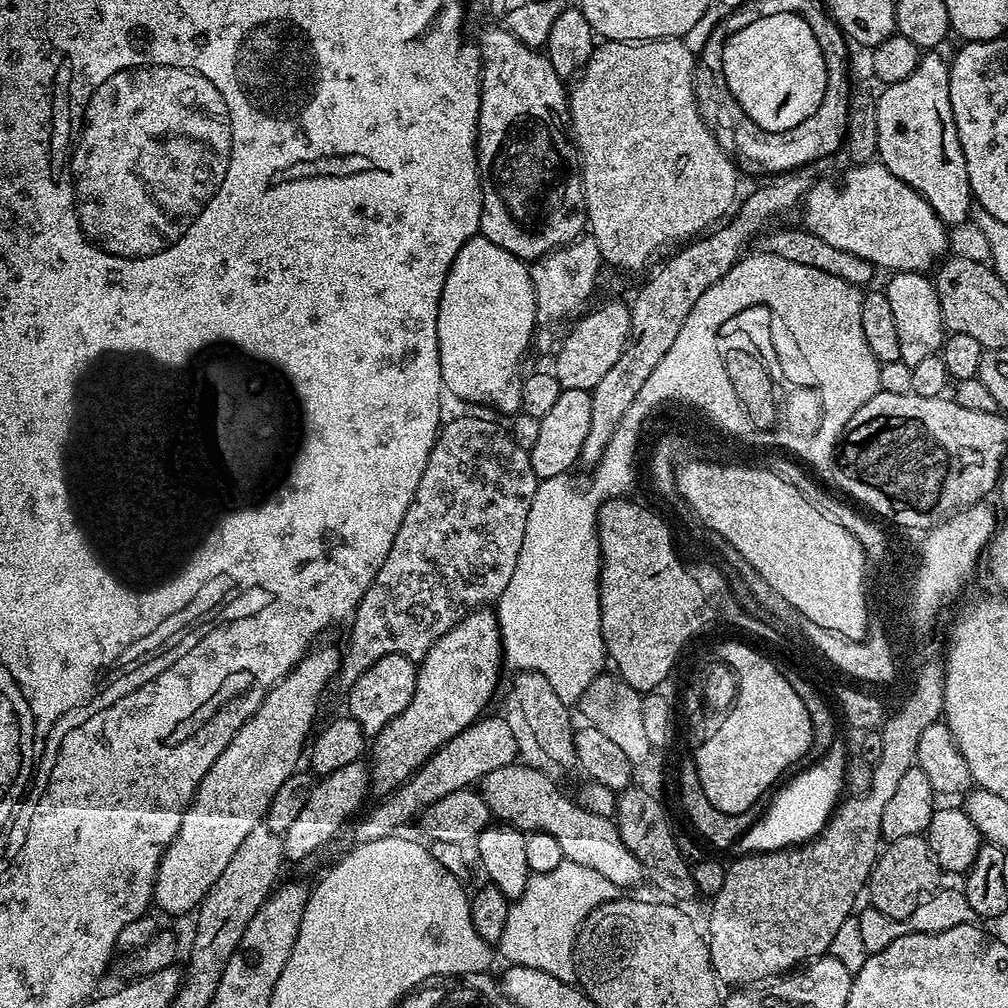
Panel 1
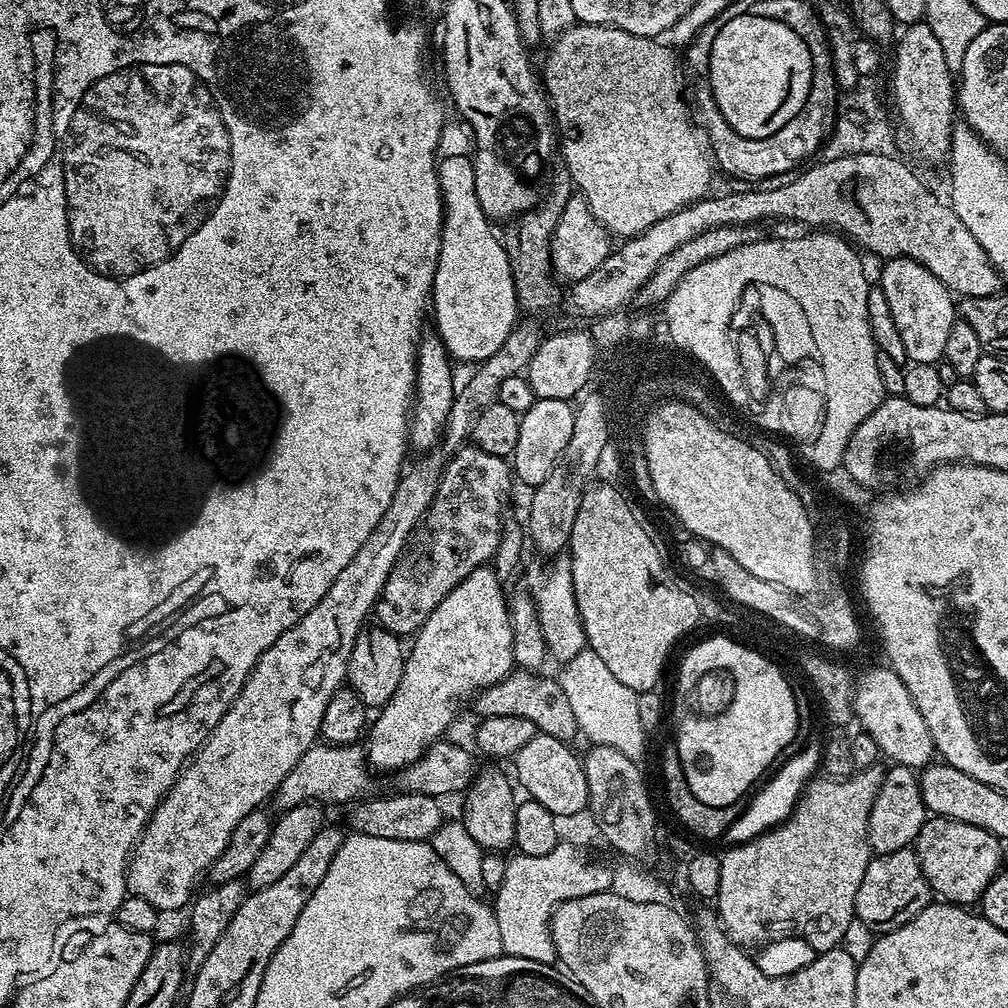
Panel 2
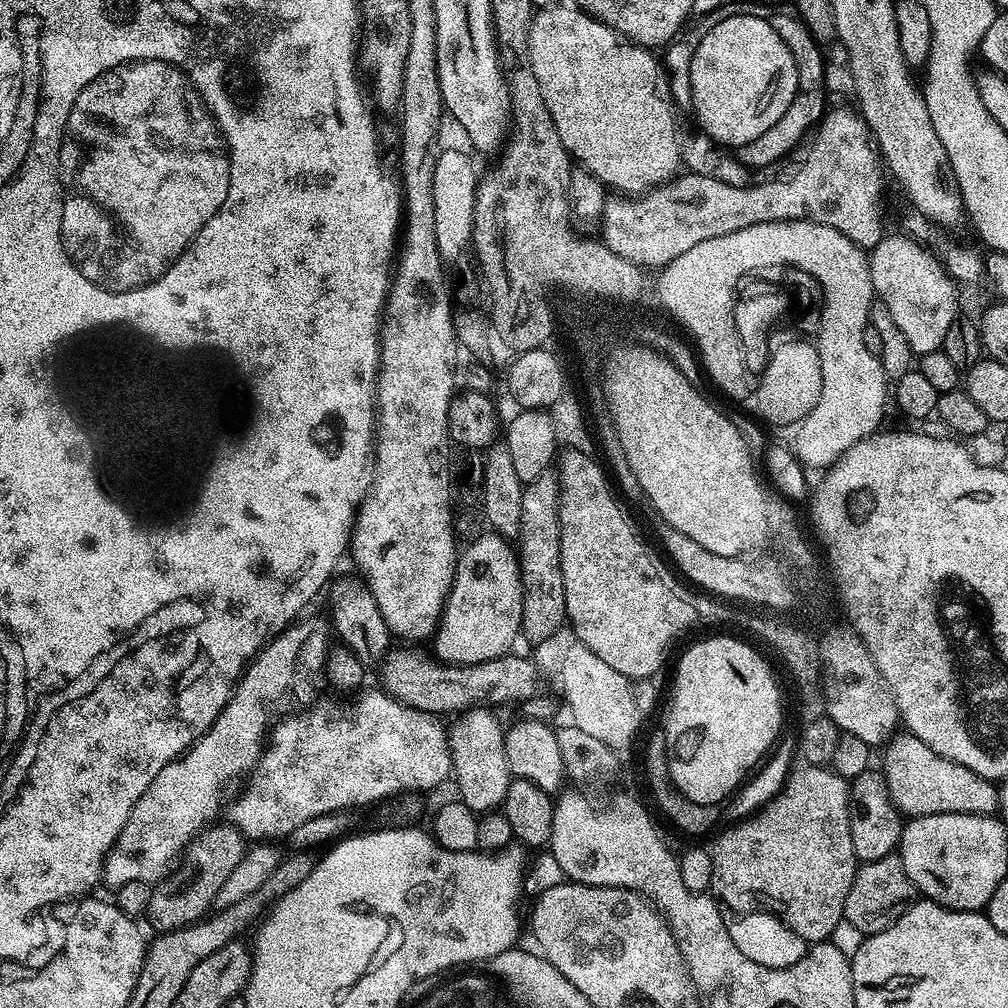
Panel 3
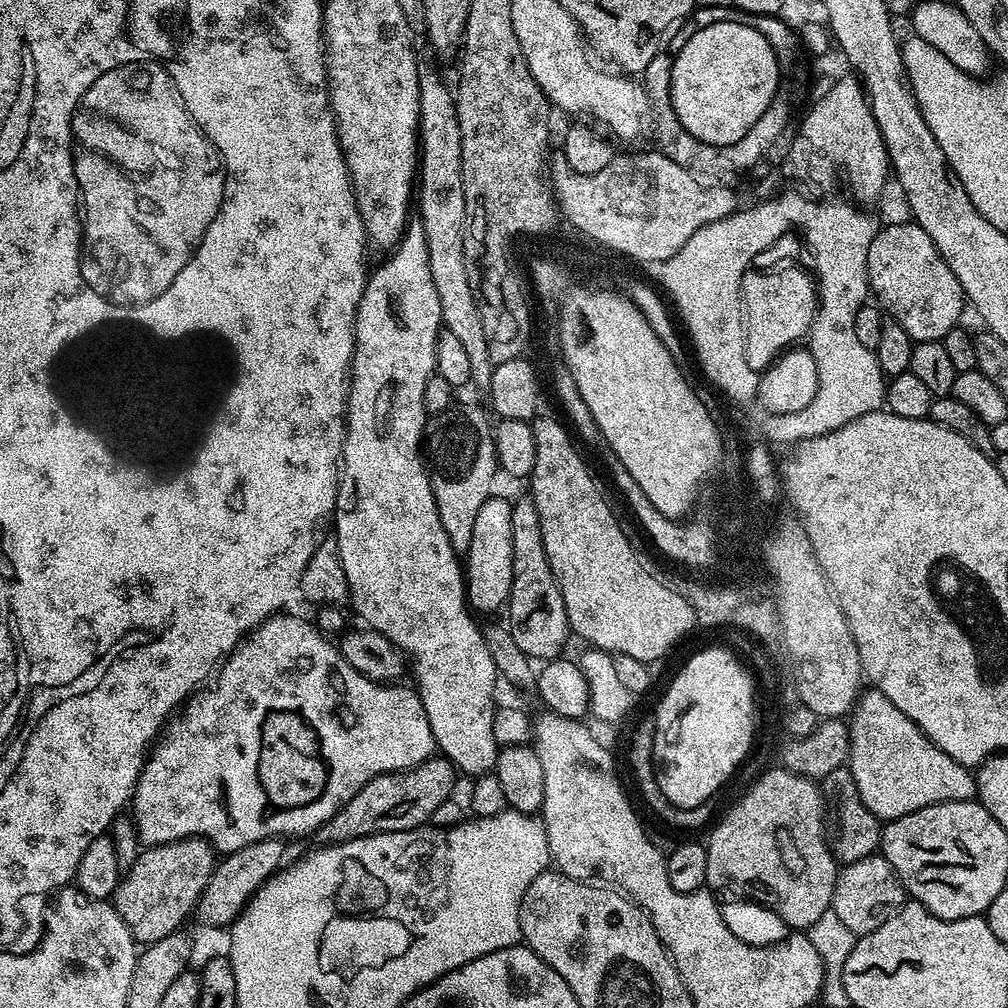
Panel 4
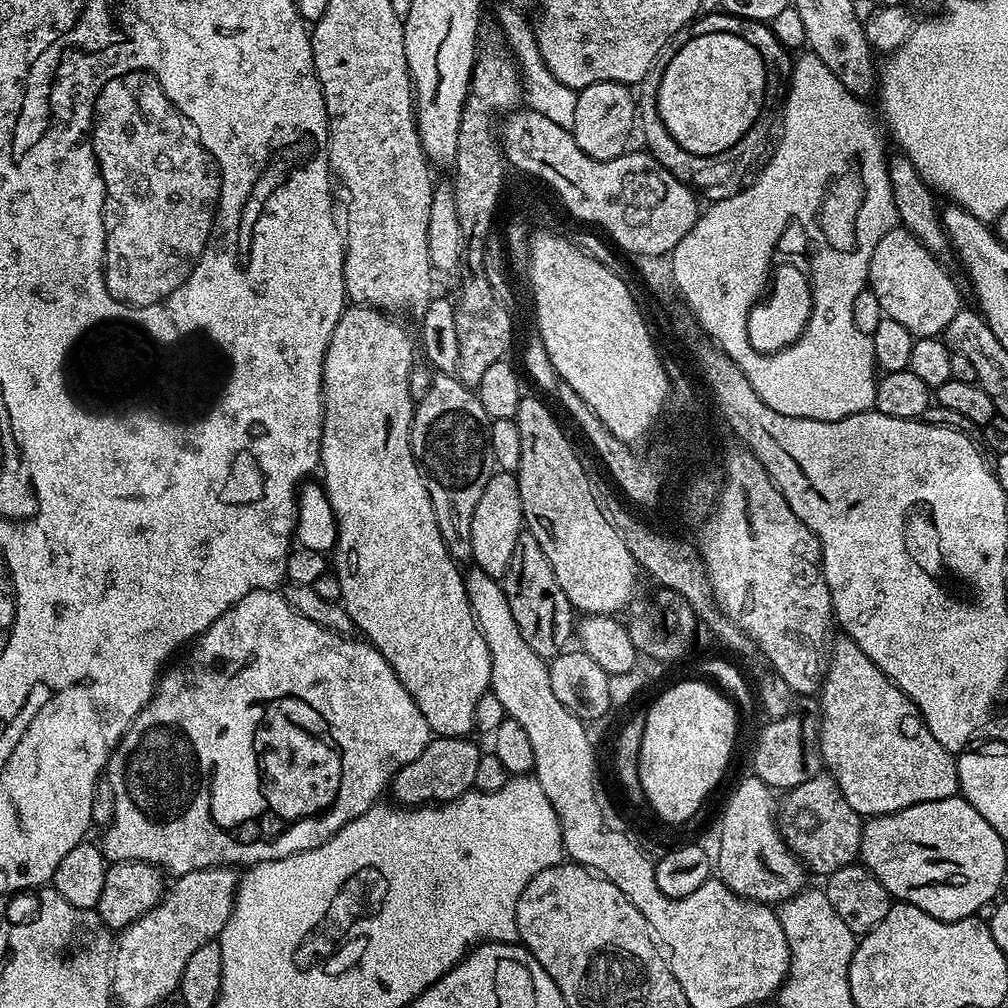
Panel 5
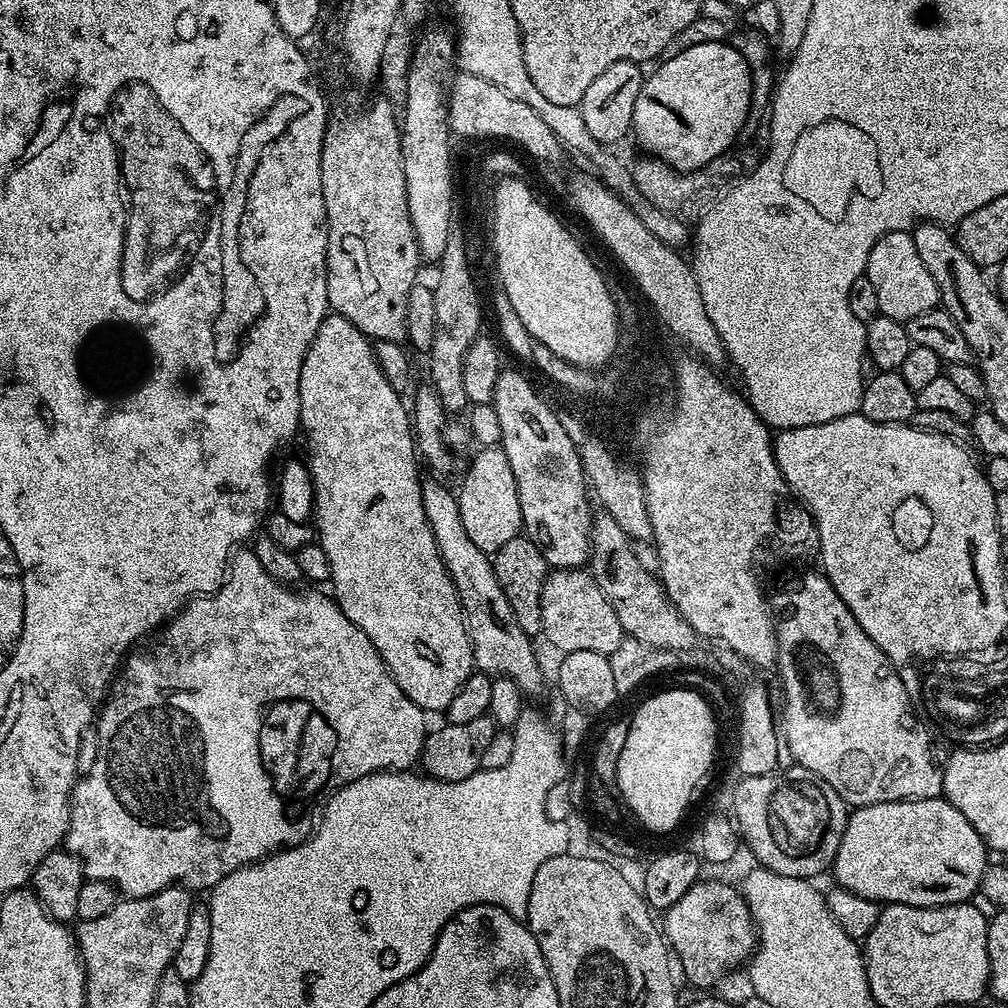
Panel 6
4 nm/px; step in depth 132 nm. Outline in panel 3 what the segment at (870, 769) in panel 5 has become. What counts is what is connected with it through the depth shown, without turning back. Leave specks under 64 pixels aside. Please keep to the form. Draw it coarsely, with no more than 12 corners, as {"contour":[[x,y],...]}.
{"contour":[[907,730],[883,745],[882,771],[905,817],[991,816],[993,781]]}

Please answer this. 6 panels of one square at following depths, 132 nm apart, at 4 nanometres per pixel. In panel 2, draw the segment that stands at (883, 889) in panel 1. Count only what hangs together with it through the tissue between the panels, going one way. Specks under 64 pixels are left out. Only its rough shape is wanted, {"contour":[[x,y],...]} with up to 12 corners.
{"contour":[[911,847],[873,855],[856,919],[883,934],[933,899]]}

